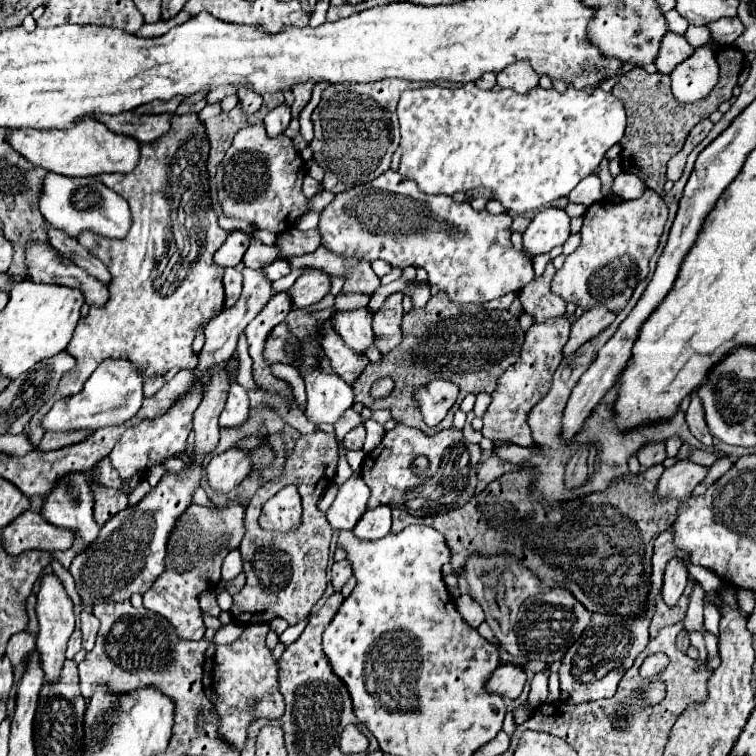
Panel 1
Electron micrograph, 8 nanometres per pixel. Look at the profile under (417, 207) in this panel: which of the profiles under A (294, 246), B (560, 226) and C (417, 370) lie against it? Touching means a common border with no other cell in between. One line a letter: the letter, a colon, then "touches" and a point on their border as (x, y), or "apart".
A: touches (320, 235)
B: touches (526, 255)
C: touches (457, 302)

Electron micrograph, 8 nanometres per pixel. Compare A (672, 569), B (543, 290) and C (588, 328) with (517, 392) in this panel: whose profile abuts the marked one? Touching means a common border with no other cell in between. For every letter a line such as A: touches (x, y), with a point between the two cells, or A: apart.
A: apart
B: touches (548, 318)
C: touches (567, 339)

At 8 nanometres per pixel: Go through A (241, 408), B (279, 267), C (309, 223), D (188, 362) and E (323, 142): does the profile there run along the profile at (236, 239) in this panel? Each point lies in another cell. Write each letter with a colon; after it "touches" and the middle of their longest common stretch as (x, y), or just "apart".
A: apart
B: apart
C: apart
D: touches (215, 262)
E: apart

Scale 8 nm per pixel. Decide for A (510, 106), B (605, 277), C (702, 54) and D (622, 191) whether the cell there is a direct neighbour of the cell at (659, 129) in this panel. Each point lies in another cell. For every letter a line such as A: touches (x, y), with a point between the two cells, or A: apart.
A: touches (625, 113)
B: touches (654, 192)
C: touches (706, 95)
D: touches (636, 176)

